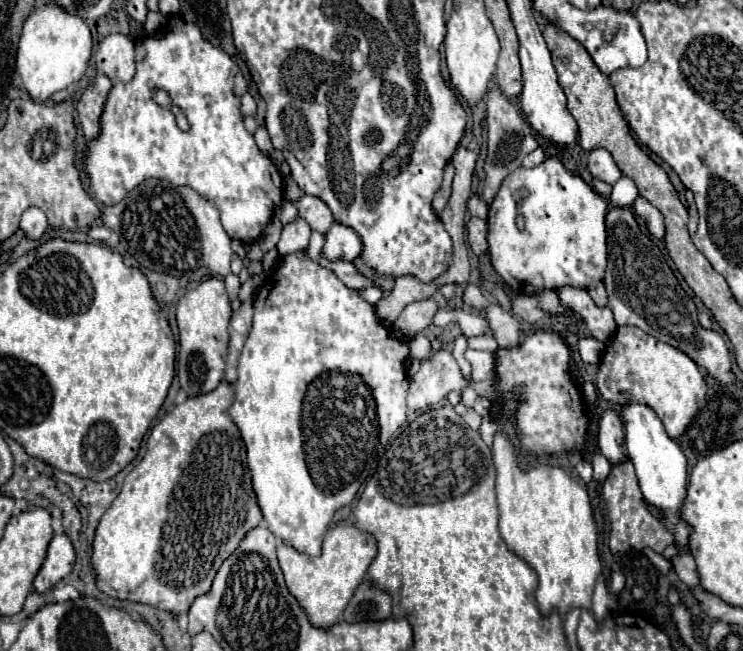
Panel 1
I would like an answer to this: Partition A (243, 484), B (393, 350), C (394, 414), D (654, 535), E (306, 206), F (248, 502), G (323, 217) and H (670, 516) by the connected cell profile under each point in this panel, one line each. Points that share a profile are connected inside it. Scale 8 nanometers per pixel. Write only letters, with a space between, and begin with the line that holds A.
A F
B C
D
E G
H

